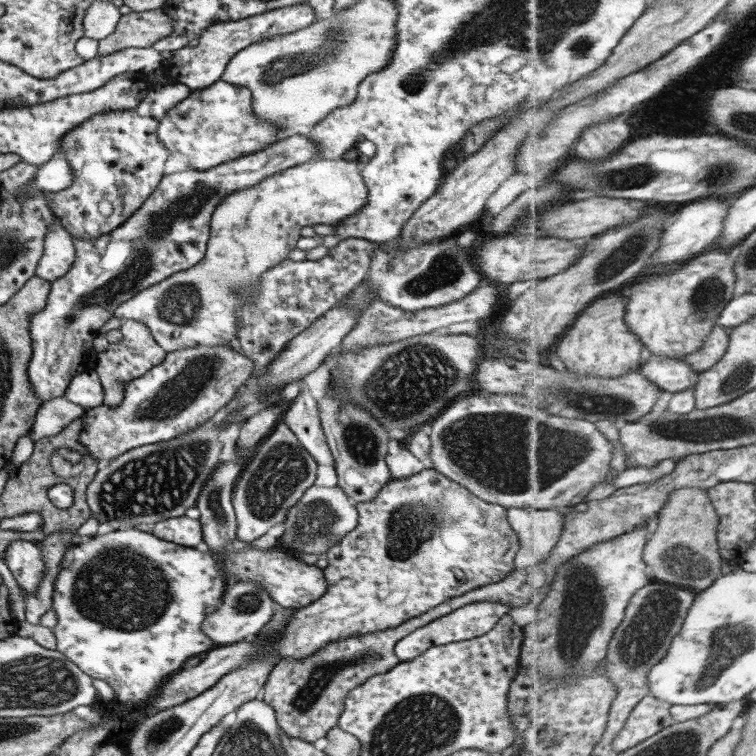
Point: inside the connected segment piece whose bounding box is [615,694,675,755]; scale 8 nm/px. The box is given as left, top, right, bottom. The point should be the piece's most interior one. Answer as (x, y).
(652, 715)

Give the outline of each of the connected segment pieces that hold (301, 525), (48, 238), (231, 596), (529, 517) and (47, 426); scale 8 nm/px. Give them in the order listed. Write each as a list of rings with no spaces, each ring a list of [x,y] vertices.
[[[312,485],[304,491],[300,500],[289,508],[285,517],[284,533],[280,536],[280,540],[276,544],[282,544],[287,550],[292,550],[298,556],[314,556],[314,553],[320,556],[326,555],[326,552],[337,543],[337,538],[342,538],[345,534],[353,531],[359,523],[359,514],[356,504],[352,502],[349,496],[338,486],[323,487]]]
[[[56,221],[49,226],[44,240],[44,252],[35,275],[52,283],[69,273],[76,260],[76,249],[71,234]]]
[[[235,582],[229,584],[223,594],[222,603],[218,605],[216,612],[211,612],[206,617],[201,629],[206,637],[213,640],[214,648],[228,646],[243,640],[252,640],[270,622],[275,615],[274,602],[270,600],[268,591],[254,583]]]
[[[509,508],[507,519],[517,532],[519,546],[531,553],[532,560],[548,561],[561,542],[565,518],[561,509]]]
[[[64,396],[40,404],[29,437],[36,442],[47,436],[56,436],[73,420],[85,414],[85,409],[66,400]]]

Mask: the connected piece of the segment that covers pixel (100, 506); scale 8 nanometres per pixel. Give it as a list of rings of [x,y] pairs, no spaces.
[[[214,415],[204,424],[162,443],[131,448],[104,470],[97,470],[95,479],[85,492],[91,516],[96,518],[99,524],[110,524],[110,528],[114,528],[115,531],[135,528],[137,524],[156,524],[161,520],[184,516],[188,508],[195,506],[202,487],[220,462],[222,443],[218,438],[220,432],[227,429],[222,417],[224,416]]]

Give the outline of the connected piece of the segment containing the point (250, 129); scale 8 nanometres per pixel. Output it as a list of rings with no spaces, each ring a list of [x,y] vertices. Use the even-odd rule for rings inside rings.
[[[222,79],[203,89],[191,89],[190,94],[174,105],[162,118],[157,129],[158,140],[167,148],[169,154],[179,152],[187,157],[189,169],[208,170],[229,160],[236,160],[243,156],[254,154],[261,149],[282,139],[277,138],[278,128],[262,117],[255,114],[252,108],[253,98],[251,90],[246,87],[224,82]]]

